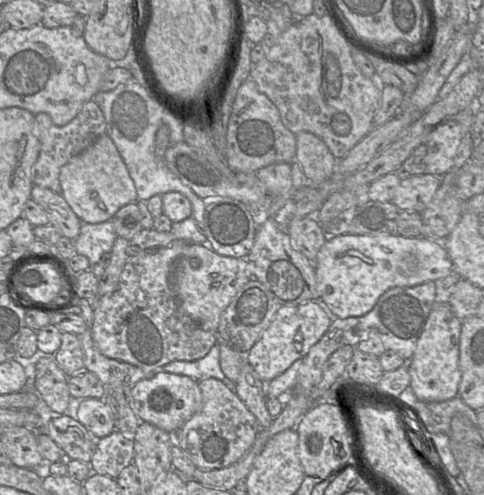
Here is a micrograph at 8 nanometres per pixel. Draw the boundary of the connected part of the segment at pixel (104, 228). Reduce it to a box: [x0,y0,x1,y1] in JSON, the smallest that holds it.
[73,220,117,266]

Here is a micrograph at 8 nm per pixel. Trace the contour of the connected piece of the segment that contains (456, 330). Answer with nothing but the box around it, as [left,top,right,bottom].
[406,303,462,402]

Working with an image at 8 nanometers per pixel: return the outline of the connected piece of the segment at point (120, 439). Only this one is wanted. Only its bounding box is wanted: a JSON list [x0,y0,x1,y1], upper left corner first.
[89,429,133,479]

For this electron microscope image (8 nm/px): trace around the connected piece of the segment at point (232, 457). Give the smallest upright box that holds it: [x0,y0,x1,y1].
[173,378,261,470]

